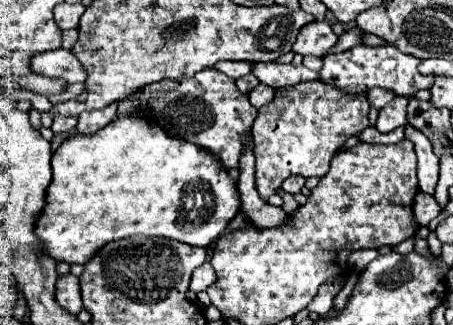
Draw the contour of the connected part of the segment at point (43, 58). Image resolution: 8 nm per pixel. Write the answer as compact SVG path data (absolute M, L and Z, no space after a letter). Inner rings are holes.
M66 49L36 53L32 57L30 69L36 75L42 75L42 77L48 77L48 79L60 79L60 81L66 81L66 83L82 83L86 79L82 65Z

